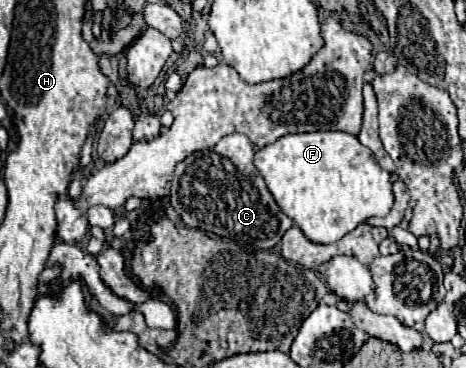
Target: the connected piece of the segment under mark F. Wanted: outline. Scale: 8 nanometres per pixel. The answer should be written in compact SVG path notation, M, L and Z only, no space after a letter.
M310 132L310 134L288 134L270 146L264 146L254 156L254 166L266 180L280 210L290 216L298 228L316 244L330 244L352 232L358 224L372 216L386 216L394 204L390 174L382 170L360 140L348 132Z

